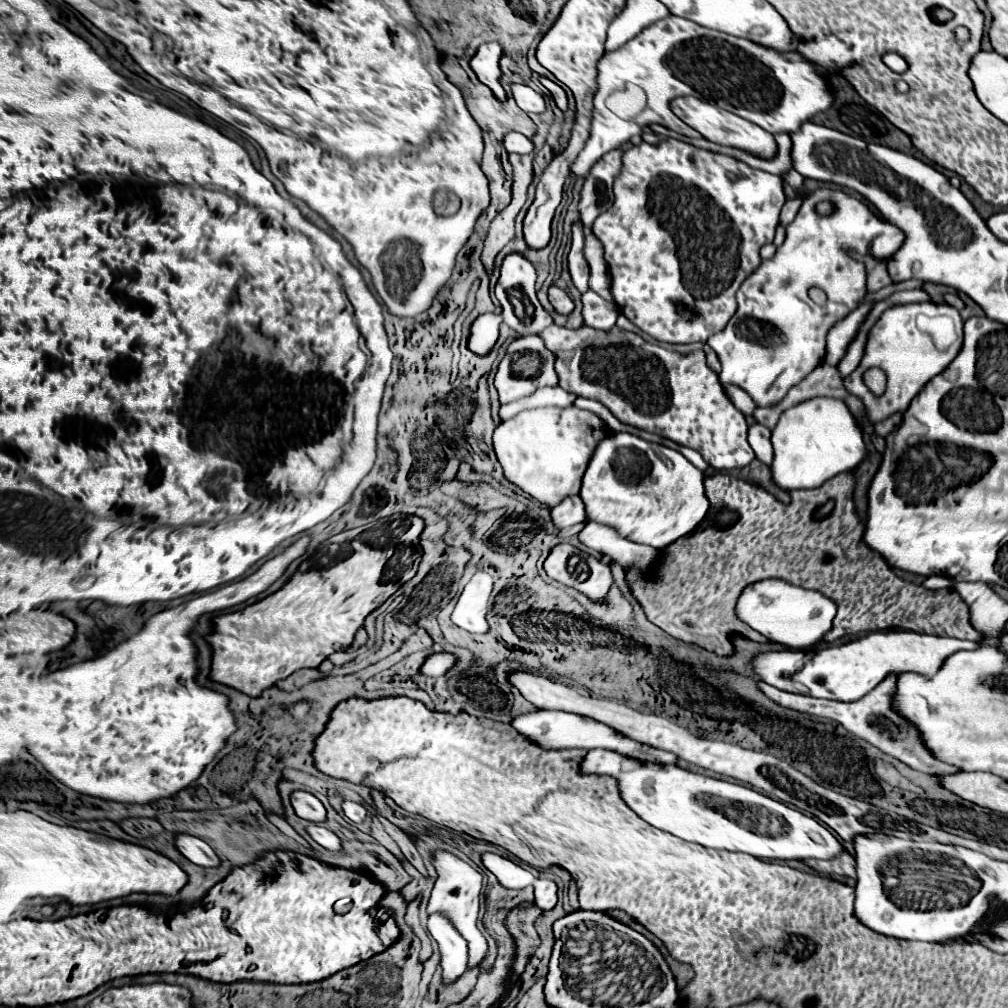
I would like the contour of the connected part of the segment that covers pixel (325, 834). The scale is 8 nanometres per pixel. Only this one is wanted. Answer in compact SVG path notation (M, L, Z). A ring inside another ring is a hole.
M310 823L310 825L306 827L306 831L308 831L308 835L310 835L318 845L322 845L322 847L326 847L326 849L330 849L330 851L338 851L338 849L340 849L340 839L338 839L332 831L328 831L326 827L316 825L316 823Z

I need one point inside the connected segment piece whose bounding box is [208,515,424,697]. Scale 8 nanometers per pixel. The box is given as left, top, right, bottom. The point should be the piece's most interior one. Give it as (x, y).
(319, 612)

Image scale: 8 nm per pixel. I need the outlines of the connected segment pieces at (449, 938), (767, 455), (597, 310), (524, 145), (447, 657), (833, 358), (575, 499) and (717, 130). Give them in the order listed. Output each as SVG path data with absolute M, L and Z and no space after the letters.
M428 919L428 931L440 949L442 983L450 985L466 971L464 955L468 955L468 945L460 939L460 933L452 929L452 923L444 923L444 919Z
M760 423L752 425L750 431L748 431L748 443L752 445L756 457L762 463L766 463L766 465L772 463L774 453L772 443L770 443L770 429L768 427L764 427Z
M586 291L582 295L582 315L584 315L584 323L592 329L612 329L616 319L618 319L618 307L610 301L606 301L604 297L596 295L594 291Z
M512 131L504 135L502 143L504 143L504 147L506 147L508 153L520 153L520 155L530 153L532 147L534 147L528 137L524 137L524 135L520 135L520 133L512 133Z
M440 651L440 653L432 653L424 665L420 667L420 673L426 677L442 677L446 675L452 667L456 665L456 655Z
M866 303L858 309L854 309L850 315L829 330L826 337L826 355L824 359L826 363L836 365L840 355L846 353L846 349L850 344L849 338L854 339L856 336L856 327L860 325L860 319L864 319L864 315L868 313L868 307L872 307L872 303Z
M570 495L566 499L562 499L554 509L552 509L552 521L558 529L564 529L564 527L572 527L580 521L586 519L586 513L584 513L584 503L578 495Z
M701 96L678 97L678 99L672 101L672 111L684 123L688 123L692 129L696 129L698 133L702 133L712 143L736 147L736 149L752 153L752 155L756 155L760 159L774 159L776 157L778 145L776 145L776 139L774 139L774 135L770 131L762 129L760 125L756 125L756 123L752 123L752 121L748 121L748 119L736 115L736 113L730 113L726 109L721 109L714 101L712 104Z

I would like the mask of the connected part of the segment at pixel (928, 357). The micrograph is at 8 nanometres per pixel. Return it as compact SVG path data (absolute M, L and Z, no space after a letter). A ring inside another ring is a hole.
M910 303L886 309L868 333L864 357L856 371L844 379L848 393L862 399L866 407L866 419L876 425L894 413L904 413L912 399L922 391L922 387L938 373L942 373L948 363L958 355L963 343L964 321L959 311L946 303ZM870 367L880 367L888 375L888 387L882 397L868 391L862 375Z

